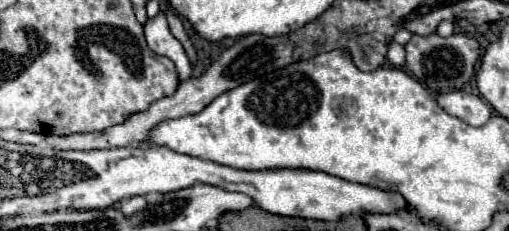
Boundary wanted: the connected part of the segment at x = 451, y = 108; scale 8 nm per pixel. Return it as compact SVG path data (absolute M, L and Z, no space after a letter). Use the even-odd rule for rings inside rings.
M464 90L436 94L436 102L450 116L462 118L462 122L466 122L470 126L484 126L492 116L490 106L480 96L468 94Z

